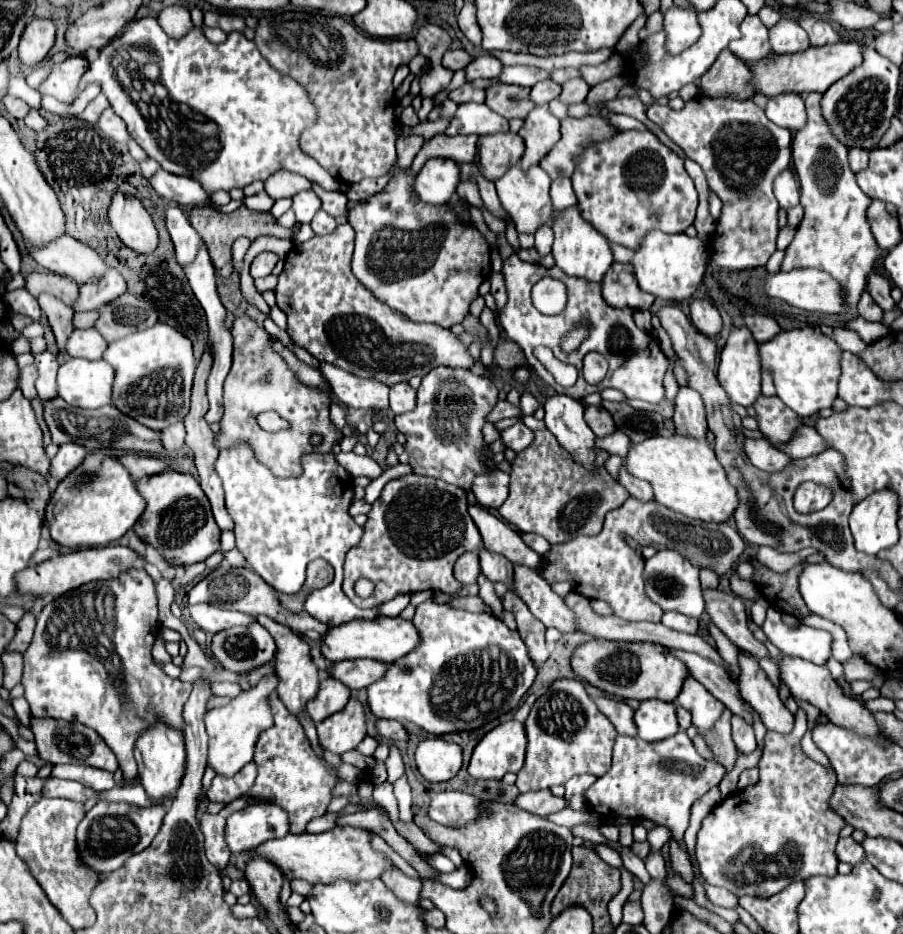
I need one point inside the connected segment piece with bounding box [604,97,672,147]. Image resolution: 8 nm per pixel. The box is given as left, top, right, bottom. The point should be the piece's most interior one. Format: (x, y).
(632, 106)

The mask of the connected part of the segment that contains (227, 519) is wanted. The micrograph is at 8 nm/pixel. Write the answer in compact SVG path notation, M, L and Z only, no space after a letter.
M206 349L198 369L196 369L196 375L194 375L194 385L192 385L192 399L190 399L190 411L188 415L182 419L184 425L186 425L186 445L194 451L194 461L196 461L196 469L198 469L198 479L200 479L200 487L202 491L206 493L206 497L210 499L210 505L212 505L212 513L214 513L214 519L218 523L218 527L222 531L232 531L234 529L234 521L232 517L228 515L226 511L226 505L224 505L224 491L222 491L222 483L214 471L214 461L218 457L218 449L214 447L214 433L210 431L210 425L206 423L204 415L208 411L208 399L206 399L206 377L208 377L208 371L210 371L210 365L212 365L212 355L210 351Z

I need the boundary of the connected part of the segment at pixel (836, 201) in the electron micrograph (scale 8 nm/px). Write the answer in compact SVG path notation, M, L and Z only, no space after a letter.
M818 93L806 95L808 121L792 141L792 161L802 185L800 203L804 205L806 215L798 225L794 241L786 249L782 269L816 267L830 273L840 283L846 307L856 311L860 295L866 291L868 275L880 257L866 215L872 199L856 185L856 177L848 167L848 149L828 133L820 113L820 97L822 95Z

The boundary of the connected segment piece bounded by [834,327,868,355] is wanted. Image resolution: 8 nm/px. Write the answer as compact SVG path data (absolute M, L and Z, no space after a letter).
M838 327L838 329L834 329L834 333L836 333L836 343L840 345L842 351L850 351L850 353L858 355L858 353L862 353L868 347L854 331Z

